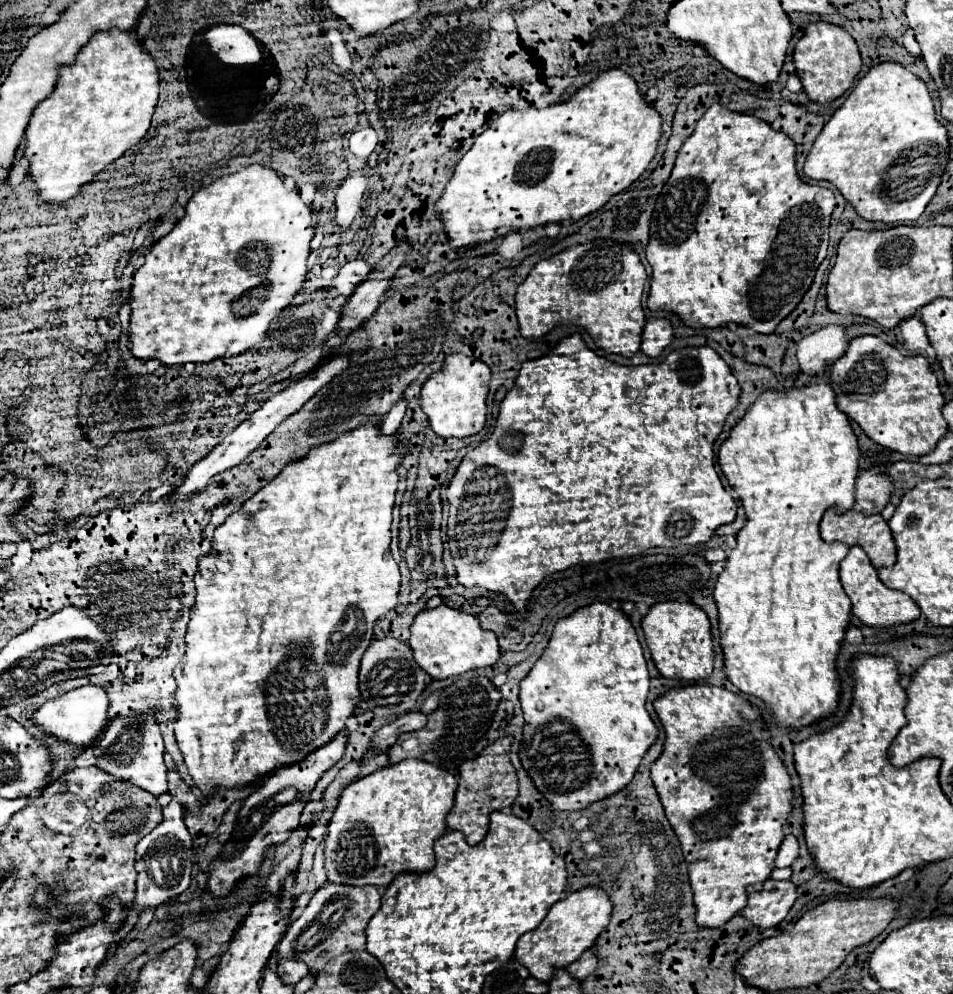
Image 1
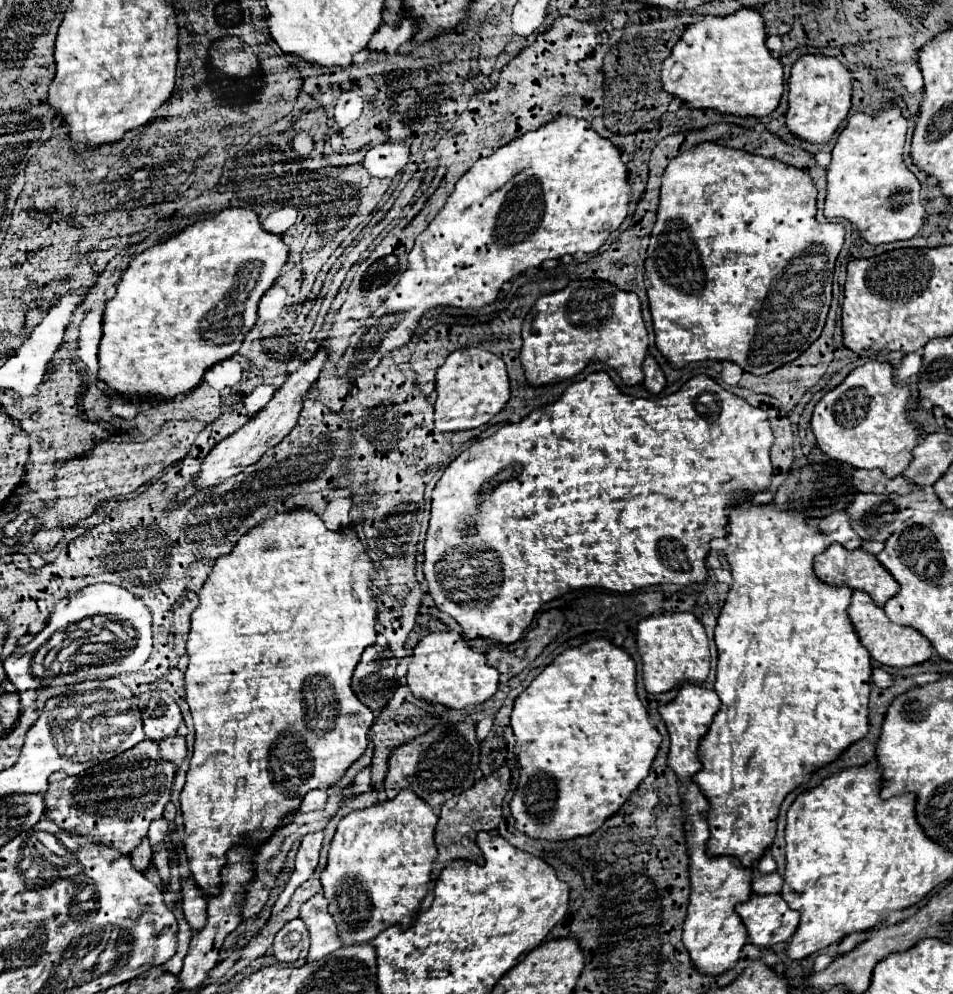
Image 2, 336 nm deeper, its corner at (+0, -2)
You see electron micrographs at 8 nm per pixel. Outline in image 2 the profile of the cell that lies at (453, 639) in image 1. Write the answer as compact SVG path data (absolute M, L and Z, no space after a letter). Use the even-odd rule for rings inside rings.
M435 631L425 635L413 649L413 661L405 679L415 697L429 703L441 703L451 709L465 709L467 705L479 705L495 695L499 671L489 667L485 653L469 647L459 633Z

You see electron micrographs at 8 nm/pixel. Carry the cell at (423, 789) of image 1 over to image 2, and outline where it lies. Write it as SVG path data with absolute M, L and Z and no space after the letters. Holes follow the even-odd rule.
M403 789L395 799L375 803L363 811L351 811L339 821L329 847L327 867L321 873L321 885L343 945L367 943L391 925L411 925L419 903L429 891L431 865L437 857L437 847L433 843L437 821L437 811L429 803L423 803L411 789Z

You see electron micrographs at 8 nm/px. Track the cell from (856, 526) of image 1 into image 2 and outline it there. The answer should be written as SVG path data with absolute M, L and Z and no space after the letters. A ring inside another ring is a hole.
M839 543L829 545L823 553L819 553L815 557L815 575L821 581L831 583L831 585L847 585L851 589L863 589L871 595L871 599L879 607L883 607L887 603L887 599L891 599L899 591L895 577L879 563L879 559L873 553L865 551L863 547L859 547L855 551L847 551L845 547L839 547Z

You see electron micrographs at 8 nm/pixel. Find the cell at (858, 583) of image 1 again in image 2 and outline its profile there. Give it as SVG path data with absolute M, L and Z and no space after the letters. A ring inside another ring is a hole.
M853 591L853 599L851 599L847 613L849 613L849 619L855 627L861 643L869 649L871 657L875 661L879 661L881 665L909 667L909 665L927 661L933 653L933 647L925 635L919 635L919 631L915 631L913 627L903 627L903 625L897 625L891 619L887 619L885 611L879 605L875 605L865 591Z

